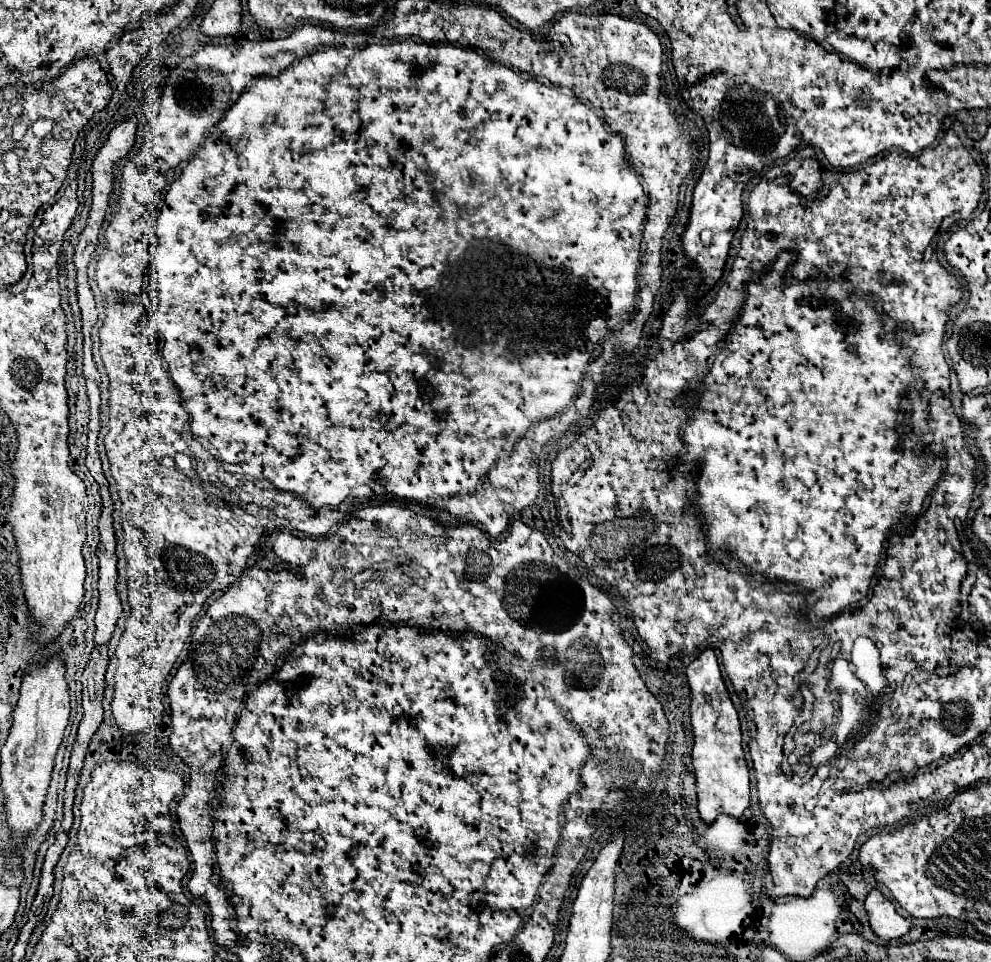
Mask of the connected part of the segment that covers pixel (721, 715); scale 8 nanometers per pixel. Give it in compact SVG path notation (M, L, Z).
M708 647L692 661L686 669L690 685L690 713L694 727L694 749L692 763L696 771L696 791L698 791L698 811L706 823L714 823L720 813L732 817L742 817L750 805L750 779L748 767L740 743L740 721L738 713L726 691L718 661L714 651Z

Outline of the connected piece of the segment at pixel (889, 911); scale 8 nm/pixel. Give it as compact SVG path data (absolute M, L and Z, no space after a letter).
M878 889L868 893L864 907L868 911L872 931L876 935L880 935L882 939L886 939L886 941L900 939L902 935L906 935L910 931L910 925L912 925L910 919L896 913L896 907Z

